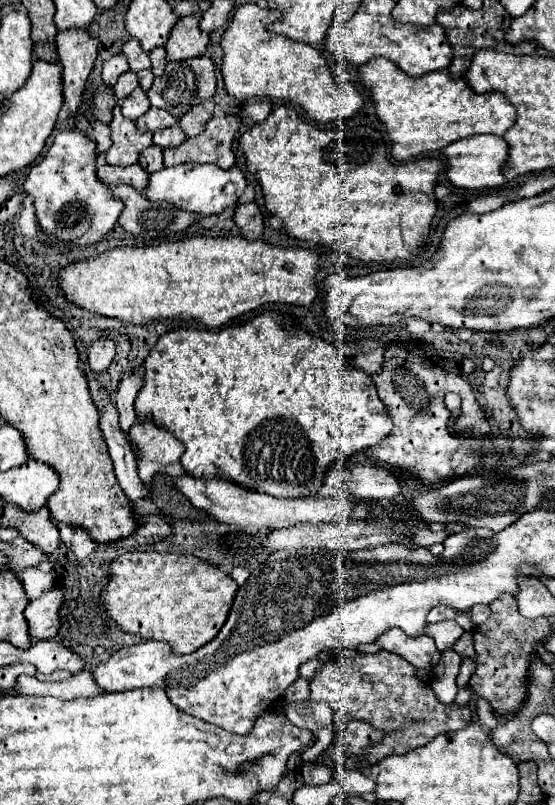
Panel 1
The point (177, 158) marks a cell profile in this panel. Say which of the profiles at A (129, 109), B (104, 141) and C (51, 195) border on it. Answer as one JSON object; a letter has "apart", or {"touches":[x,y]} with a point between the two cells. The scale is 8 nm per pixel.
{"A":"apart","B":"apart","C":"apart"}

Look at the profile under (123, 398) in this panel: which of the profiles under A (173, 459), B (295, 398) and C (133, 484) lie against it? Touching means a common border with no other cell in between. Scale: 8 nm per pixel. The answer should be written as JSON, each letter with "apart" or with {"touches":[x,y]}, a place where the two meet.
{"A":{"touches":[131,437]},"B":{"touches":[136,396]},"C":{"touches":[121,429]}}

